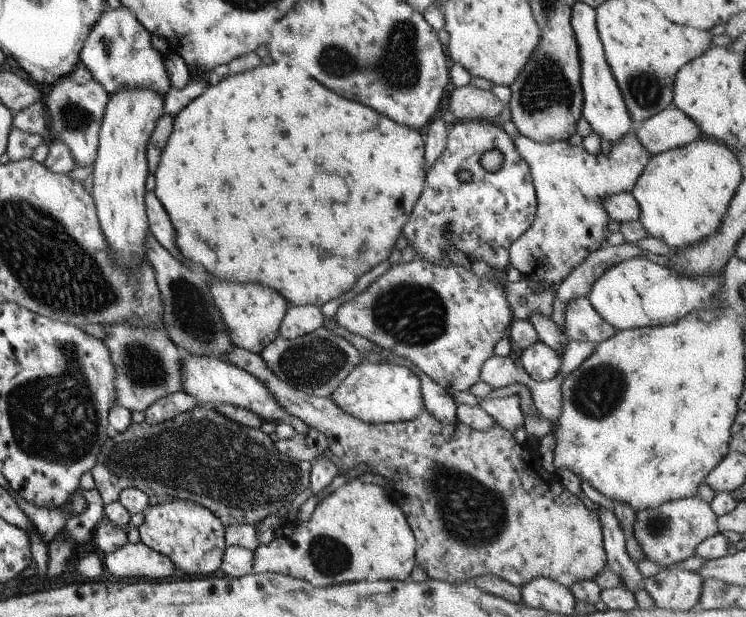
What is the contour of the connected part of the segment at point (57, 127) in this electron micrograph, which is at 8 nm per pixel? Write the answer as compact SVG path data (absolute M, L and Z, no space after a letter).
M67 75L53 84L42 101L48 115L49 132L46 139L50 141L61 139L61 142L69 146L79 146L83 152L87 152L87 154L73 154L76 166L91 165L96 157L98 130L107 99L106 90L95 79L91 78L84 83L78 83Z

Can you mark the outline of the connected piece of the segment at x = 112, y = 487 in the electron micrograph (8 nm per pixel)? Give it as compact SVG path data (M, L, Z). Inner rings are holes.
M205 404L193 405L188 411L154 425L145 421L131 422L123 432L110 433L96 457L90 473L103 505L117 501L124 488L138 488L147 496L155 496L159 502L165 498L192 500L208 508L224 527L255 525L265 516L276 514L281 507L288 506L310 483L311 462L281 454L269 435L260 429L236 423Z

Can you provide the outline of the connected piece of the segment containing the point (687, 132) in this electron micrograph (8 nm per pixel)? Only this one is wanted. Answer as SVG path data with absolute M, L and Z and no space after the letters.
M672 105L636 125L634 131L637 142L650 155L680 148L701 138L695 122Z

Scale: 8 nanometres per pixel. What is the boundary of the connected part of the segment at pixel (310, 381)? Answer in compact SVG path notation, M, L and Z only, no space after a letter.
M322 326L291 340L277 336L259 354L279 380L306 395L328 399L351 369L361 362L361 354L351 344Z

